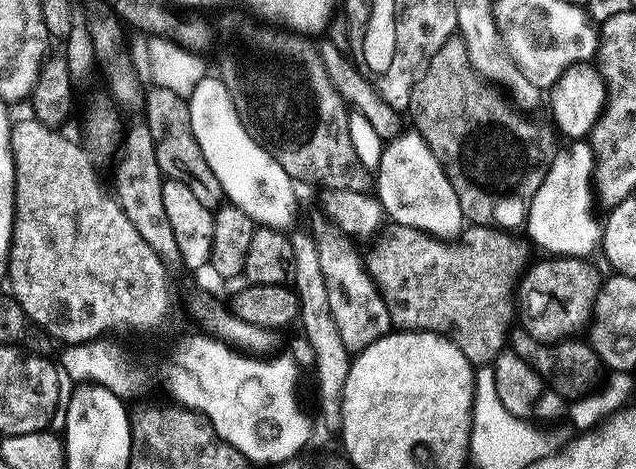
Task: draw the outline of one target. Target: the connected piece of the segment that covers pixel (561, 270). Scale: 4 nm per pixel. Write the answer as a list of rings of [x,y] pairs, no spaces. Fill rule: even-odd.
[[[548,257],[545,263],[533,265],[523,274],[524,281],[524,323],[529,335],[543,343],[559,343],[579,336],[580,330],[587,328],[594,319],[596,299],[601,295],[602,275],[584,257]]]

